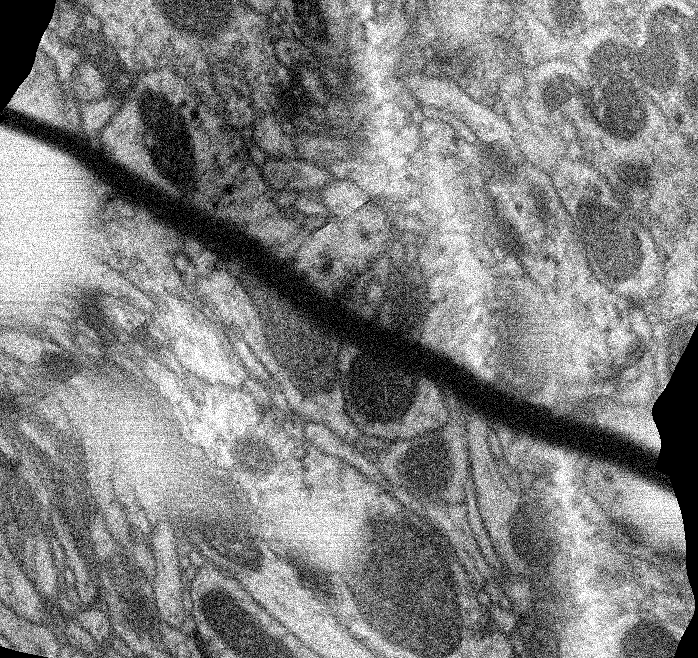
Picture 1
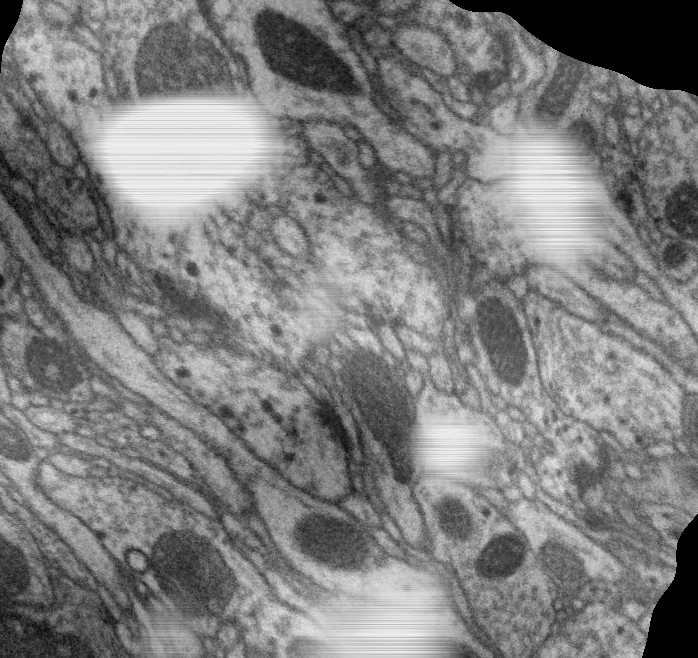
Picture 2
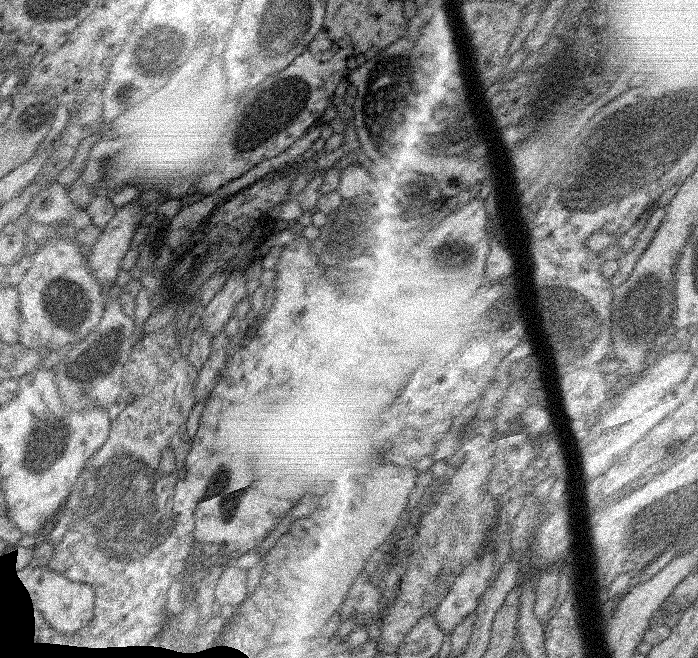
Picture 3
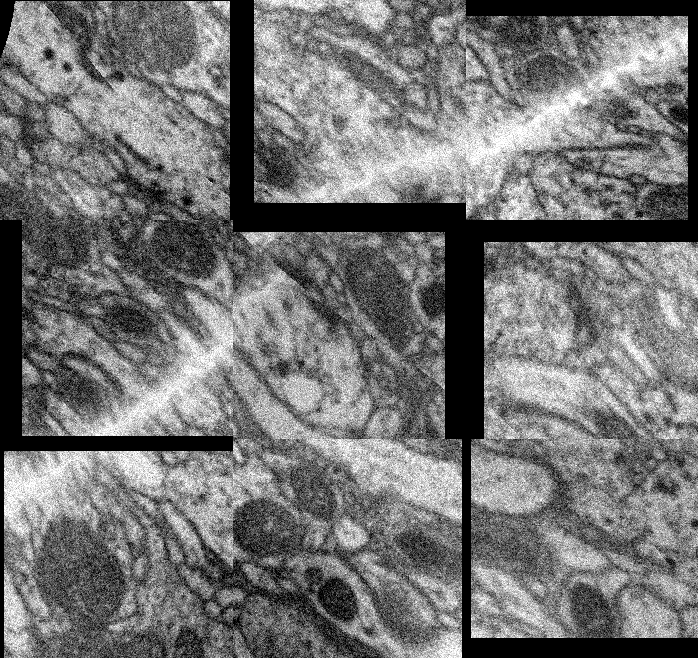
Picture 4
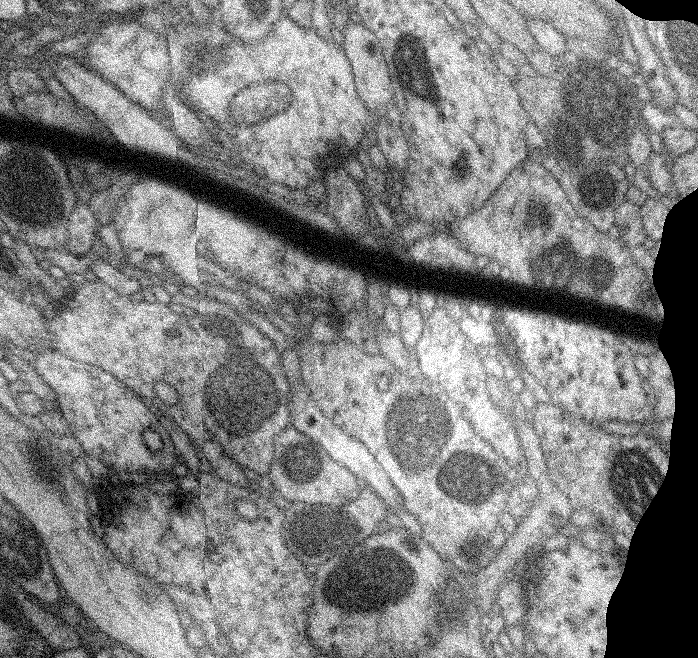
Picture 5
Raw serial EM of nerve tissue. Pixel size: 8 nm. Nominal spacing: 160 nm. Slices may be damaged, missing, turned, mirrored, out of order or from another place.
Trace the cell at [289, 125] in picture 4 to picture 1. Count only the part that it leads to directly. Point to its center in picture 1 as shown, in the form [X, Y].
[347, 204]

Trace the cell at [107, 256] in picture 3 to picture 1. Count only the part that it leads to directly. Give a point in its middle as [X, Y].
[491, 130]

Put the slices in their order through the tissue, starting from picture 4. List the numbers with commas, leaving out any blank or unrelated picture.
4, 2, 3, 1, 5

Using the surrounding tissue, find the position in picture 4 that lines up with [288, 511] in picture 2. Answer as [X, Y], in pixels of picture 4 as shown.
[350, 447]

